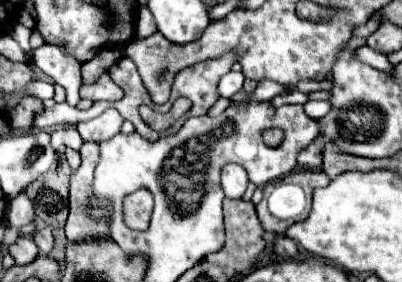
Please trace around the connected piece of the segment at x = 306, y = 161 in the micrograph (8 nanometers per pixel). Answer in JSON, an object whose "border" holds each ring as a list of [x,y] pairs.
{"border":[[[312,142],[310,146],[306,146],[300,154],[298,154],[298,166],[302,168],[320,168],[322,164],[322,146],[318,142]]]}

